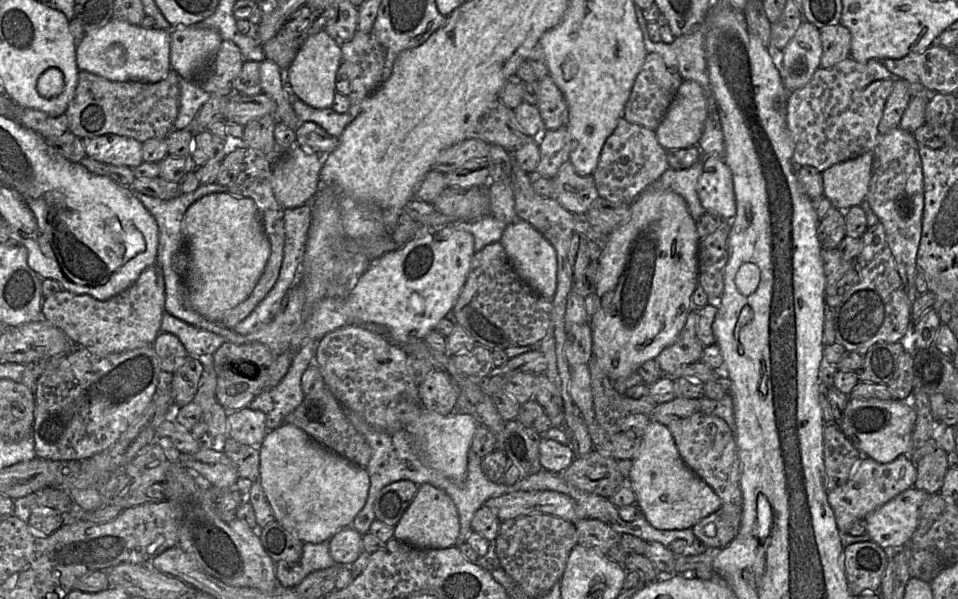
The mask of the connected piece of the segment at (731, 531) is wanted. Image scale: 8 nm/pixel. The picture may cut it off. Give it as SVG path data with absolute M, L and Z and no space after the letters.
M742 506L721 507L692 527L697 539L708 549L722 550L737 536L742 520Z

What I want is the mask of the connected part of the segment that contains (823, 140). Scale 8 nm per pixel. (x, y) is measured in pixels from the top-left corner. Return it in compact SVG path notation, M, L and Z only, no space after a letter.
M851 57L837 63L834 67L830 69L819 68L813 75L810 82L801 89L795 90L788 95L787 103L787 127L791 132L791 135L795 141L795 151L793 154L793 161L797 166L811 166L816 168L820 173L822 173L827 168L846 160L856 158L868 151L873 151L875 145L878 142L880 133L878 131L878 125L882 119L884 107L888 96L890 95L896 78L883 64L878 60L871 59L866 63L860 63L853 60Z

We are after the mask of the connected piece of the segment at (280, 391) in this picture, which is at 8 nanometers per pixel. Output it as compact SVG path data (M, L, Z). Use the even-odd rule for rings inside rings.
M308 340L294 355L284 377L272 389L256 396L246 406L265 414L266 427L274 430L283 424L284 418L303 401L304 393L301 378L313 362L319 342Z

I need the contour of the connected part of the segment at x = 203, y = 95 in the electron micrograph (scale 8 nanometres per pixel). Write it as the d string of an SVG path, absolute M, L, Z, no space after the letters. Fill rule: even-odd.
M179 79L180 98L179 111L174 123L176 130L187 128L200 108L209 100L210 94L205 92L195 81Z

